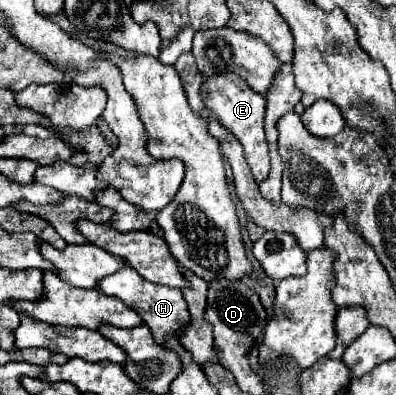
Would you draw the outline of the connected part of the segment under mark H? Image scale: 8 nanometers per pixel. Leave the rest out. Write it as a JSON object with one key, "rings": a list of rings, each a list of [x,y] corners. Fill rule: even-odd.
{"rings":[[[124,266],[120,272],[104,278],[100,282],[100,290],[108,296],[122,298],[126,304],[130,304],[142,316],[144,324],[152,330],[156,342],[160,342],[160,344],[164,344],[168,338],[178,338],[180,332],[186,326],[190,326],[190,312],[188,312],[188,304],[186,304],[182,292],[176,288],[166,288],[166,286],[144,280],[130,266]]]}

